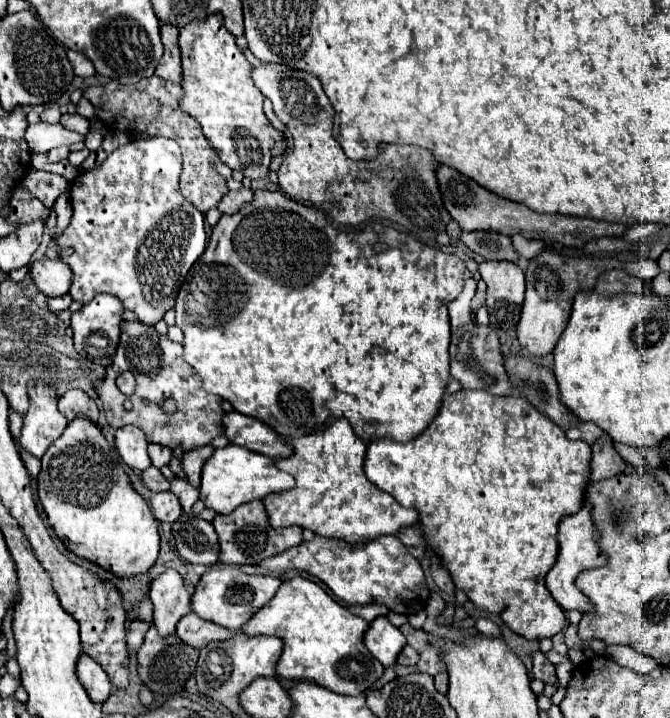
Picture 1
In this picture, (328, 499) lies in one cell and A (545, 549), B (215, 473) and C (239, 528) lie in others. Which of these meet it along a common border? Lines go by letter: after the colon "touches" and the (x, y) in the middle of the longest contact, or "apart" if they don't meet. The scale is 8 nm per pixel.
A: touches (385, 491)
B: touches (285, 472)
C: touches (274, 526)

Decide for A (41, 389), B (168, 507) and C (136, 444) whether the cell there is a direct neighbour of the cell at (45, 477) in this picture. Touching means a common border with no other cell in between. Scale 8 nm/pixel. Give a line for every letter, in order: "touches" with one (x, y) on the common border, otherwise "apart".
A: touches (54, 440)
B: touches (152, 513)
C: touches (118, 455)

